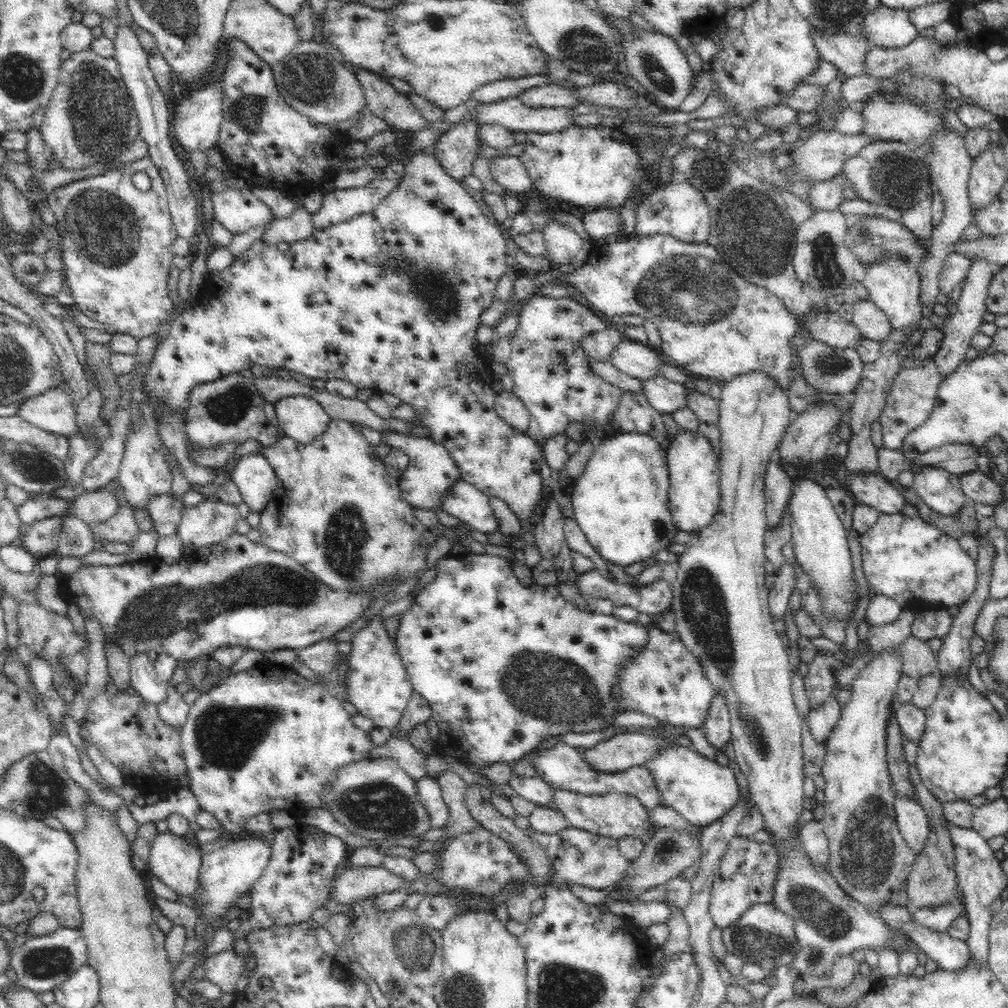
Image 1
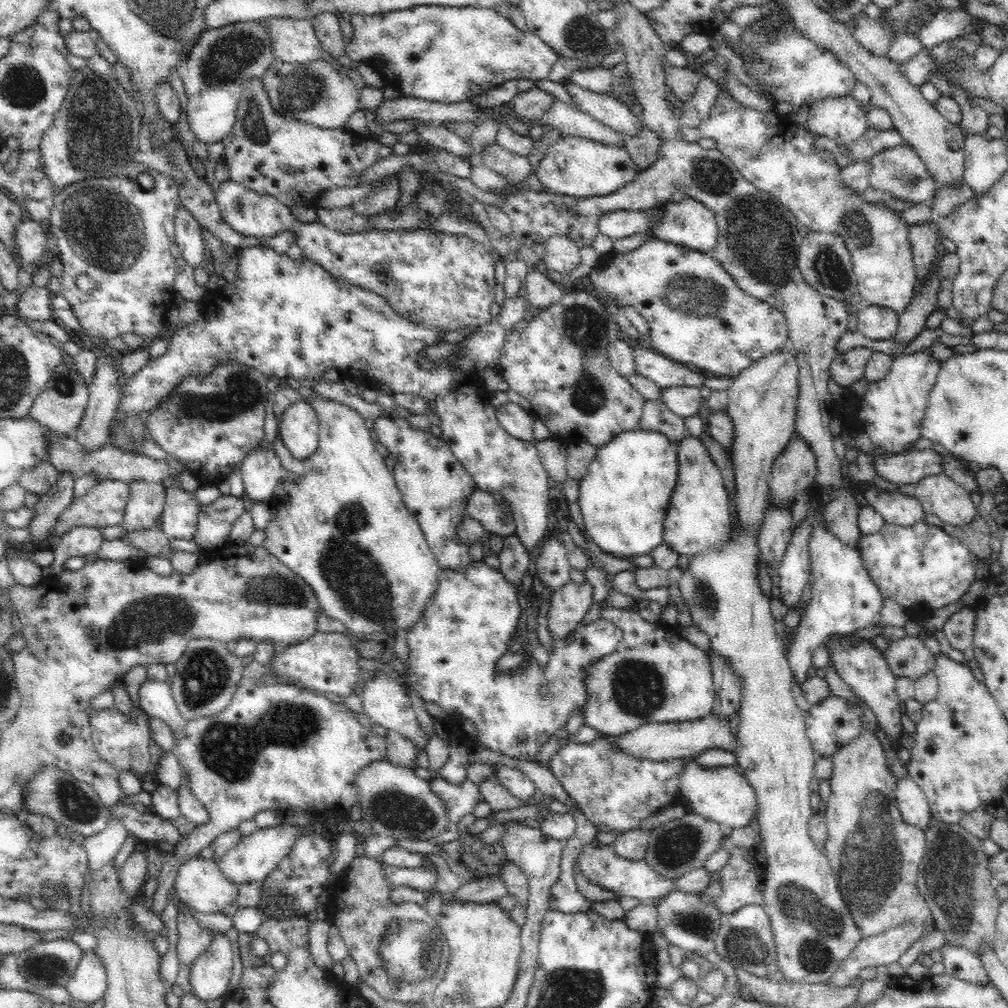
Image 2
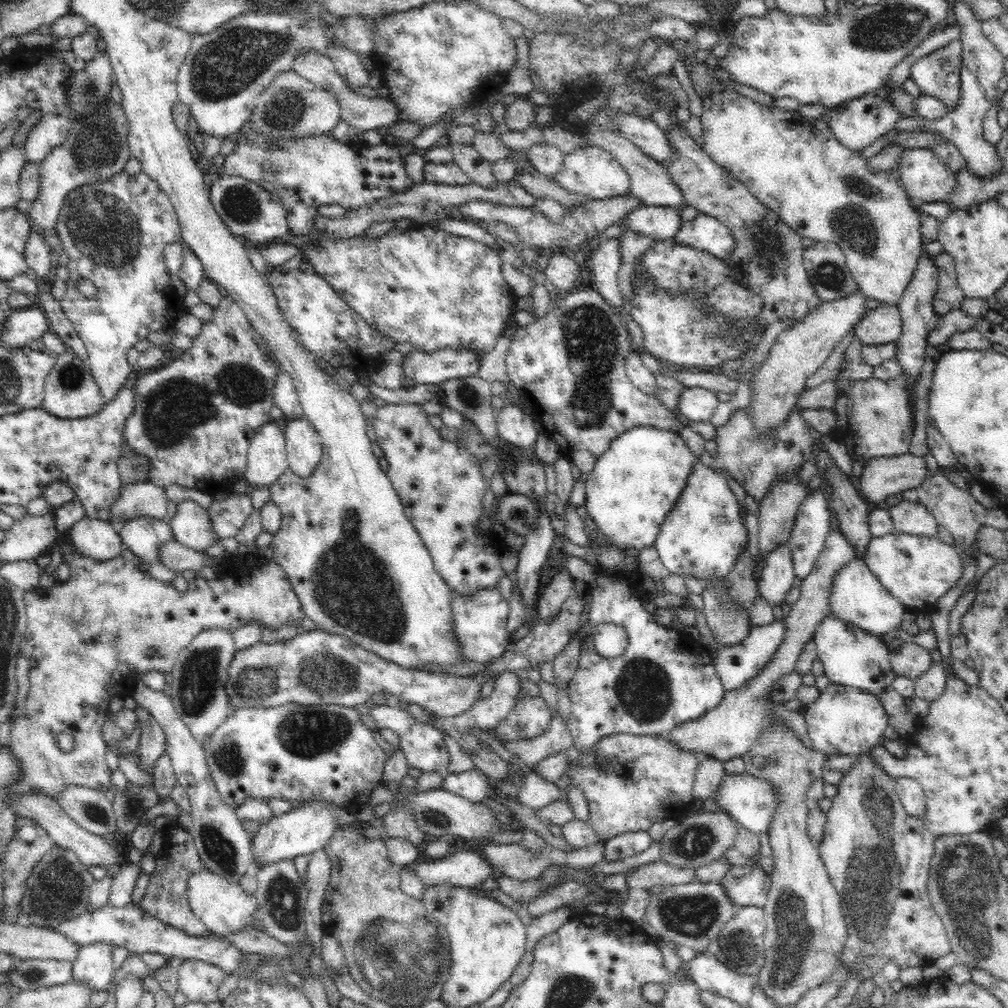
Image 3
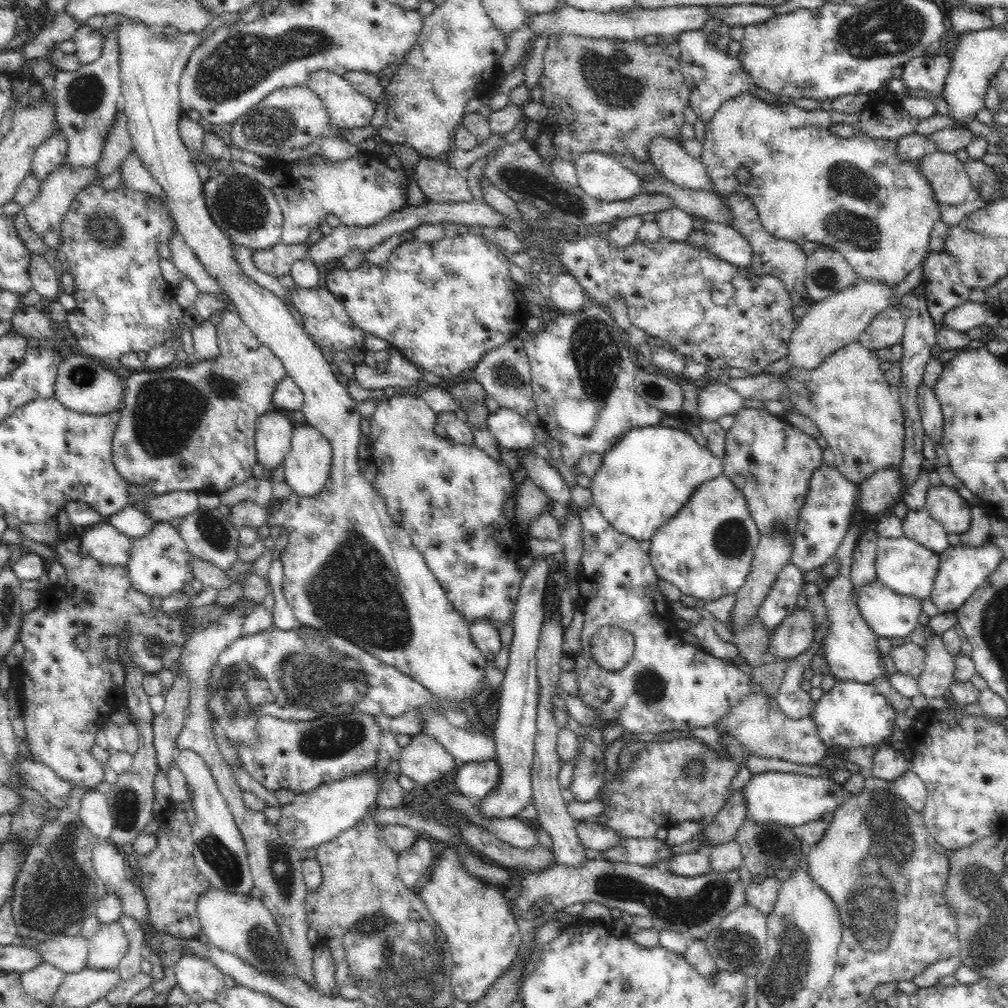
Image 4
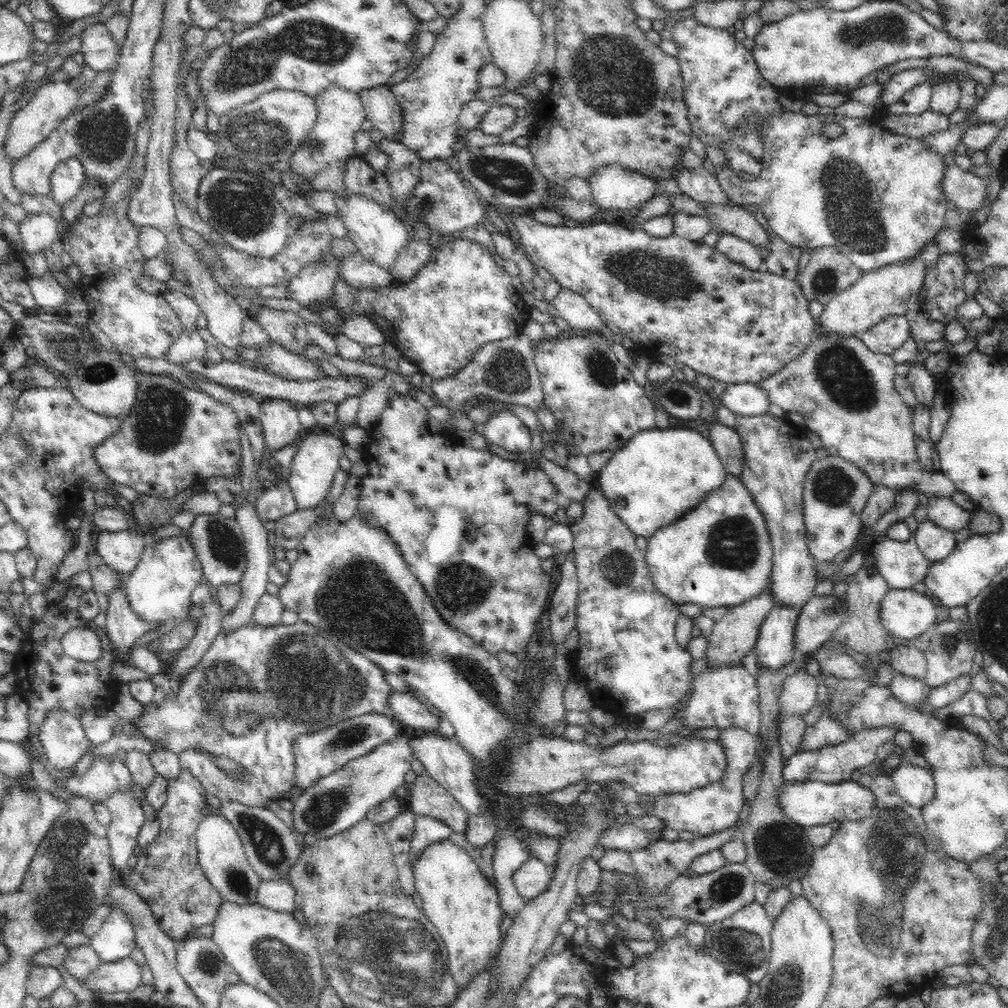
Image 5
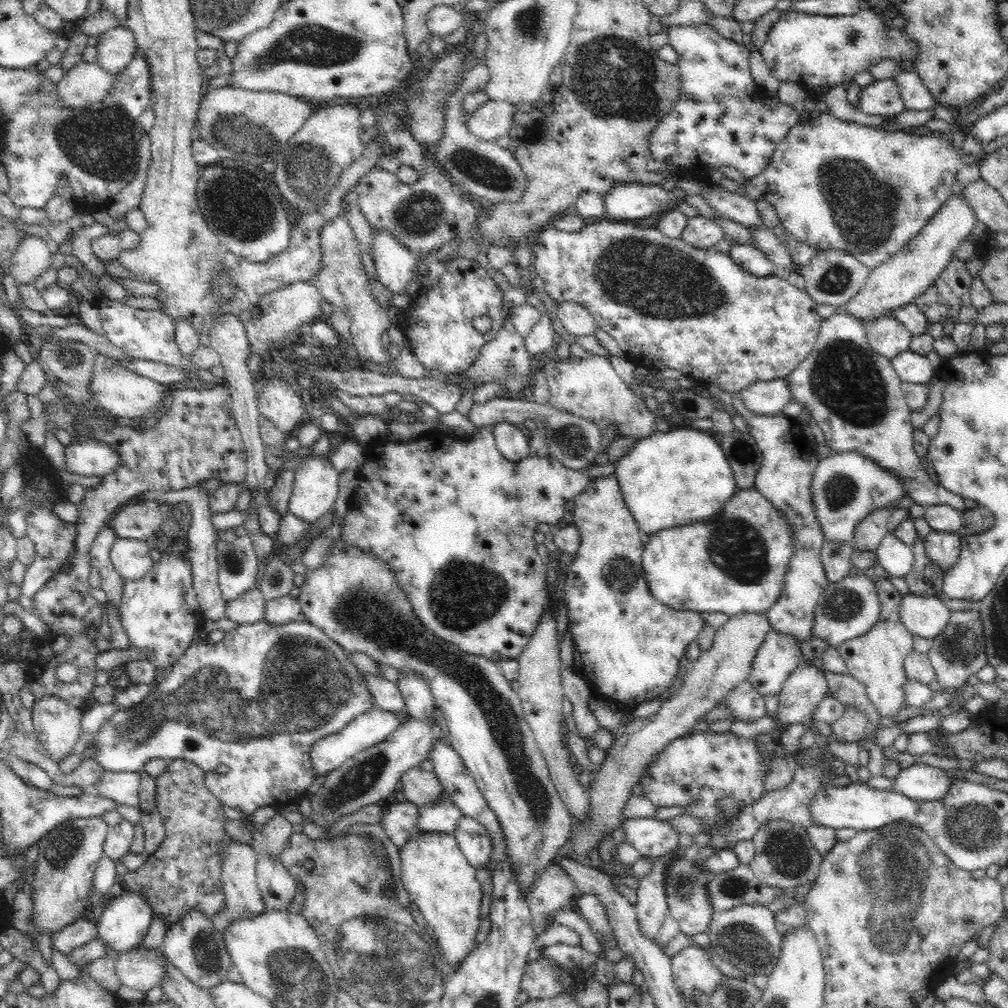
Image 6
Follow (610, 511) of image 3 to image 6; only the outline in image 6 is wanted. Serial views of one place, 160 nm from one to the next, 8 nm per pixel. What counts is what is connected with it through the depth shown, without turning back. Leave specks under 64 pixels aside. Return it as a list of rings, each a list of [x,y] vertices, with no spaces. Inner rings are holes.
[[[672,426],[668,432],[655,432],[638,440],[636,446],[616,462],[614,474],[639,529],[650,536],[662,529],[712,518],[738,490],[732,467],[722,446],[709,433],[700,429]]]

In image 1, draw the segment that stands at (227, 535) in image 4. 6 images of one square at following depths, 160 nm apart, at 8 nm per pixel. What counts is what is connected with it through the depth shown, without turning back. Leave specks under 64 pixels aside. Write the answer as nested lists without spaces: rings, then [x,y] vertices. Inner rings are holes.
[[[173,492],[164,493],[149,500],[149,514],[153,520],[153,529],[159,536],[177,534],[177,526],[186,508],[182,498],[173,496]]]

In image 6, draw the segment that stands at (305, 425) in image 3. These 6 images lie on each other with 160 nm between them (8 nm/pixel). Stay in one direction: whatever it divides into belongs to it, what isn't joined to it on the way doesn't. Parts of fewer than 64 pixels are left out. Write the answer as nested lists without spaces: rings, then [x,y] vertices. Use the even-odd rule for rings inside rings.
[[[306,456],[294,471],[288,513],[311,524],[332,512],[339,493],[340,472],[332,466],[329,456]]]

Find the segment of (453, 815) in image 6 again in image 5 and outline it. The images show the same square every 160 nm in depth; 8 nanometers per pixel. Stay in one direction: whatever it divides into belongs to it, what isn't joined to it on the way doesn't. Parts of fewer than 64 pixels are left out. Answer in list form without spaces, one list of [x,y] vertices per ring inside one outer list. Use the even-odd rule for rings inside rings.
[[[418,815],[415,818],[415,834],[412,839],[412,852],[410,852],[410,862],[420,860],[423,851],[442,839],[449,839],[454,831],[446,823],[430,816]]]

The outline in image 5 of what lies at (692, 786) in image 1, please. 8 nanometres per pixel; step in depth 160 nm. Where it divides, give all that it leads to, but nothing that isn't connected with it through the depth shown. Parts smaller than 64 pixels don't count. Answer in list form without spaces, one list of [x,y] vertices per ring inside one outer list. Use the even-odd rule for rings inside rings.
[[[848,781],[828,784],[826,782],[800,782],[800,784],[782,784],[780,788],[780,807],[788,819],[802,827],[830,824],[834,821],[860,822],[870,818],[876,810],[876,798],[870,788],[859,782]]]

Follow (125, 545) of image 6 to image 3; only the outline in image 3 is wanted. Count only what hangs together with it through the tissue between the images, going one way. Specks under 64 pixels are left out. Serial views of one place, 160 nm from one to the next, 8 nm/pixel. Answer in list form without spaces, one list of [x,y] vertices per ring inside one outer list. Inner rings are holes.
[[[84,516],[69,527],[64,537],[67,537],[77,552],[99,561],[122,554],[123,540],[109,521]]]

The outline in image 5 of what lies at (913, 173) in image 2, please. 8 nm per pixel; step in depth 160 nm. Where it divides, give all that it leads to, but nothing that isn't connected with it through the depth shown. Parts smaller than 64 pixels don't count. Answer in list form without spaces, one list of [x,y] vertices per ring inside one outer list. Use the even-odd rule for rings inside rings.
[[[949,157],[944,158],[944,194],[952,207],[975,212],[984,207],[987,198],[987,179],[958,167]]]

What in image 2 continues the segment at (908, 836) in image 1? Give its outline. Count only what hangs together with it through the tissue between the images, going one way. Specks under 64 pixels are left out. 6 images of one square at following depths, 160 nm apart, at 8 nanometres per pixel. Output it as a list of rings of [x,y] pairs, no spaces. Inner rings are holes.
[[[909,774],[898,777],[895,796],[900,813],[908,825],[924,832],[929,829],[932,825],[929,801]]]

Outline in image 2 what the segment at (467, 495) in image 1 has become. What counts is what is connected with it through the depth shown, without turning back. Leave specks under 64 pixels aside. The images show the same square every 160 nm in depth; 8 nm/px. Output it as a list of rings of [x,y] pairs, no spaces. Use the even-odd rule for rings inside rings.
[[[477,488],[470,495],[470,498],[468,498],[466,507],[467,514],[476,520],[479,520],[485,526],[487,532],[500,534],[500,536],[503,537],[515,534],[517,526],[510,505],[503,499],[501,502],[496,502],[495,494],[487,493]]]

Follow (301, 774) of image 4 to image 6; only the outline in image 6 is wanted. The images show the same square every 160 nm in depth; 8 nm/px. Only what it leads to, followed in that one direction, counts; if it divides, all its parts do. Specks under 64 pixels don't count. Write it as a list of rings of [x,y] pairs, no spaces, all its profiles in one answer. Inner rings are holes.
[[[374,706],[368,712],[356,716],[339,733],[325,736],[311,746],[310,756],[315,772],[318,775],[332,772],[358,752],[386,740],[399,727],[402,719],[403,716]]]

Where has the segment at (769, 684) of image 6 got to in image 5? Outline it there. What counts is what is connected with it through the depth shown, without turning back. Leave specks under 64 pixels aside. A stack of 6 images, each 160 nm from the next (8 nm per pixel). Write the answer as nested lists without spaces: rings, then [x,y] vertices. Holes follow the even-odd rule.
[[[773,605],[772,610],[769,610],[768,616],[761,622],[759,635],[753,650],[758,668],[764,667],[766,671],[773,673],[793,661],[794,637],[798,615],[796,609],[786,607],[786,605]]]

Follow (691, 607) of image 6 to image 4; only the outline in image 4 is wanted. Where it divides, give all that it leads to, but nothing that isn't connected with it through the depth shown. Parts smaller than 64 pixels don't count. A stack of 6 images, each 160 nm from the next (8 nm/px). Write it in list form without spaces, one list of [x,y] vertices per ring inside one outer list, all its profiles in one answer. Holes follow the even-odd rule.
[[[722,474],[700,485],[677,513],[657,528],[647,553],[661,582],[676,586],[681,595],[697,598],[702,604],[718,600],[724,595],[736,595],[744,587],[760,537],[761,532],[750,514],[742,491]]]

